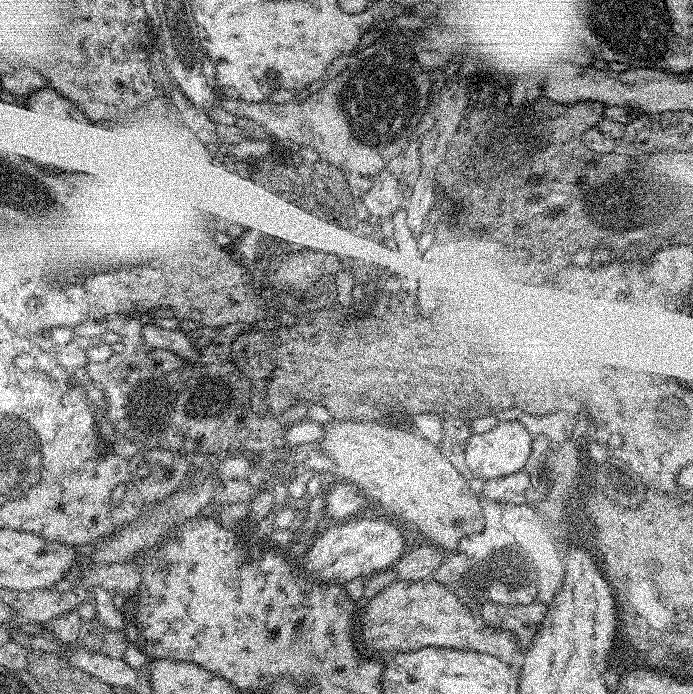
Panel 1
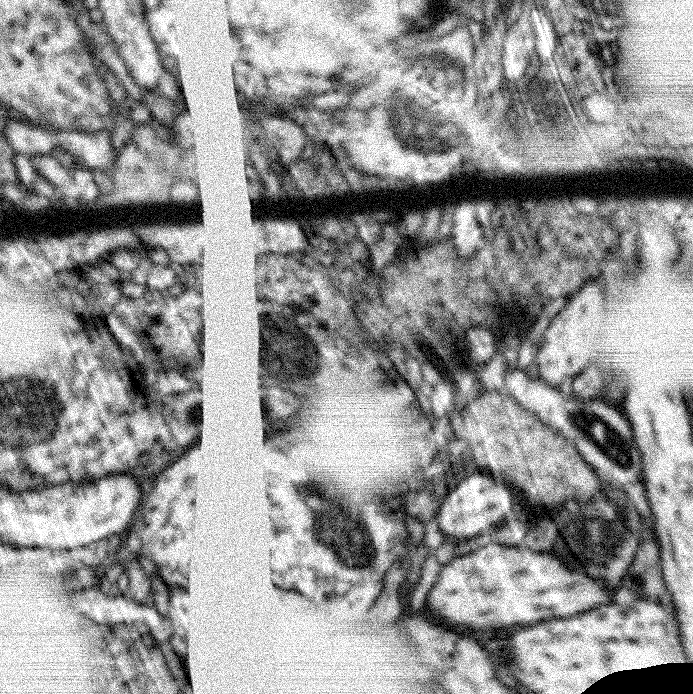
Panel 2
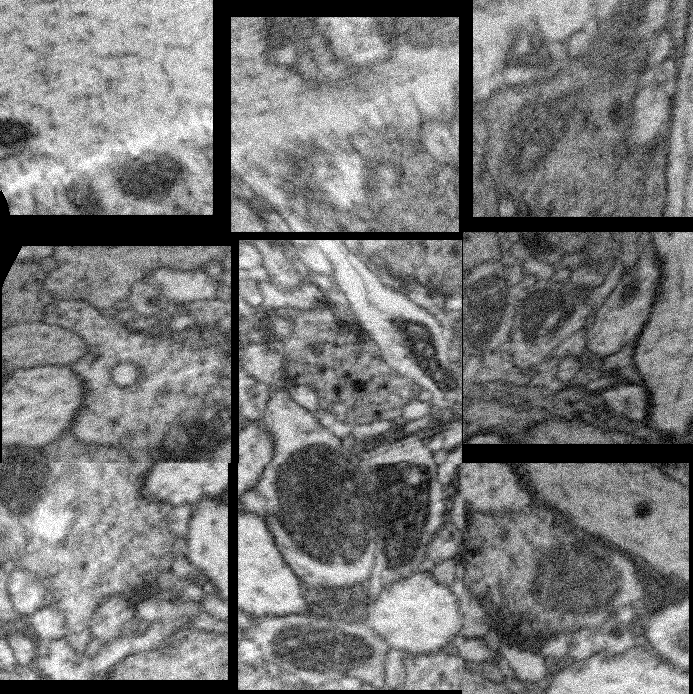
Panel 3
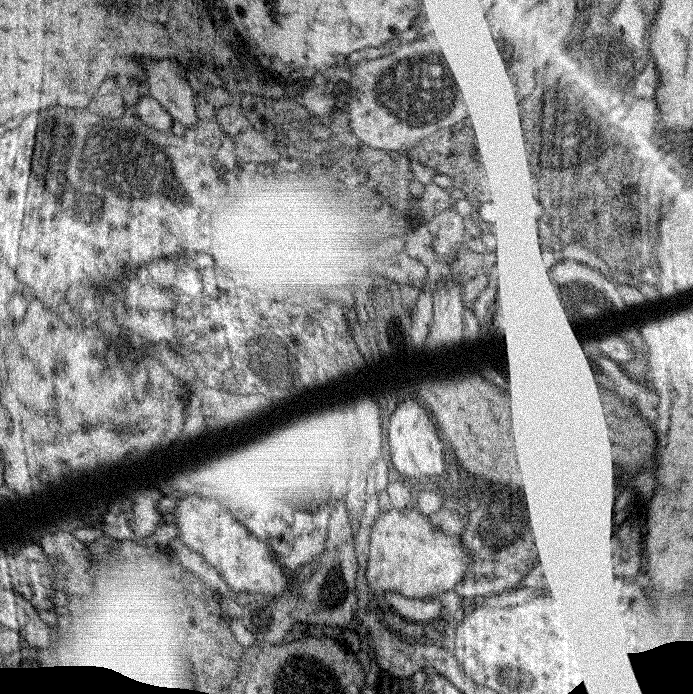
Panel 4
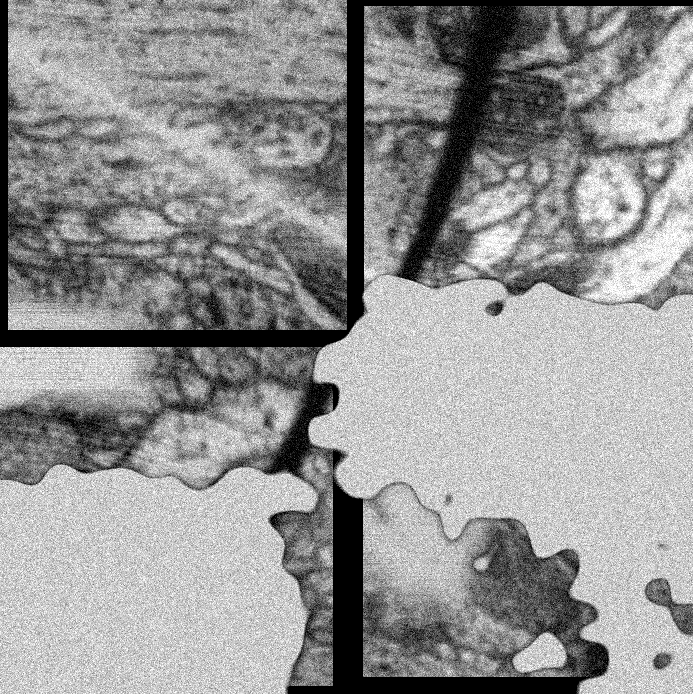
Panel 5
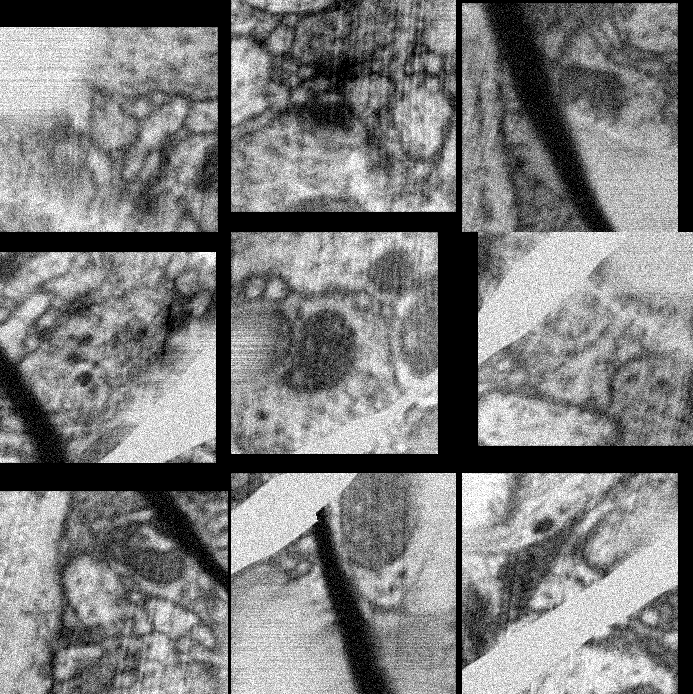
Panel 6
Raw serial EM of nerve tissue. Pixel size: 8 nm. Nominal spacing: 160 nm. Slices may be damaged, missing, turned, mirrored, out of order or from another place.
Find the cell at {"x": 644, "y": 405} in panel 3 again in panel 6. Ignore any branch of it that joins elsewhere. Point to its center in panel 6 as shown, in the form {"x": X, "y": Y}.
{"x": 72, "y": 661}

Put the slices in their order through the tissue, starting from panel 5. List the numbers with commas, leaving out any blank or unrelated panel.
5, 3, 6, 4, 2, 1

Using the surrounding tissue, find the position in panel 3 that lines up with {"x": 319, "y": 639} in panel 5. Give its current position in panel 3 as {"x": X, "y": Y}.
{"x": 433, "y": 652}

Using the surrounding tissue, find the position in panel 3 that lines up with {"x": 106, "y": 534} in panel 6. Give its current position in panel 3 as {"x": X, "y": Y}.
{"x": 603, "y": 290}

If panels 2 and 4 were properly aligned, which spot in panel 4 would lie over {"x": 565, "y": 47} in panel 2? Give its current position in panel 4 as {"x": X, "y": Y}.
{"x": 619, "y": 6}

